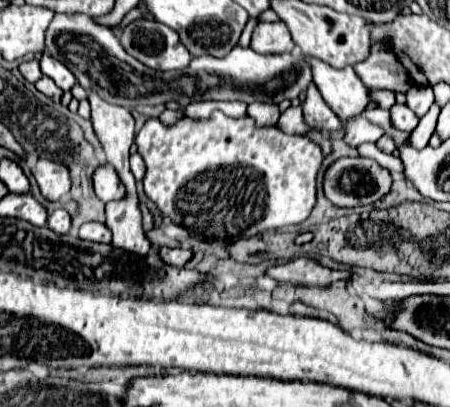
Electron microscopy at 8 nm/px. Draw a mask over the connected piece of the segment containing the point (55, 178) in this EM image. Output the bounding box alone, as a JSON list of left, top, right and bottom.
[33,159,71,201]

